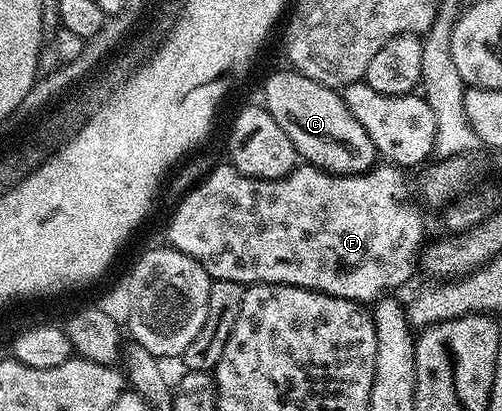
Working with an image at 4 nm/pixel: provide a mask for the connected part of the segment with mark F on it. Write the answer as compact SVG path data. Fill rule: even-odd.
M230 164L216 166L204 182L200 182L180 203L172 214L172 223L168 226L167 245L176 250L186 252L186 256L194 256L206 268L206 272L214 280L234 280L241 284L259 284L261 282L280 282L284 286L297 286L307 290L317 290L330 296L338 296L342 300L359 302L361 304L375 303L377 298L383 298L396 292L399 286L404 286L412 278L412 273L418 270L418 263L425 245L424 218L416 211L411 202L414 190L408 187L408 178L403 169L391 164L377 164L365 174L327 174L316 166L297 165L284 178L248 178L240 174Z

